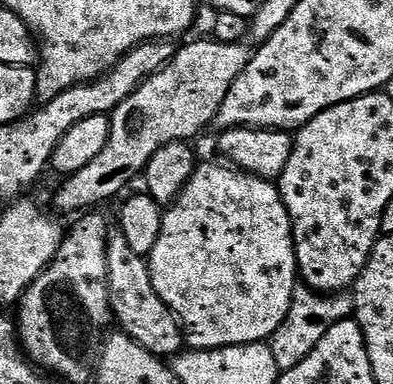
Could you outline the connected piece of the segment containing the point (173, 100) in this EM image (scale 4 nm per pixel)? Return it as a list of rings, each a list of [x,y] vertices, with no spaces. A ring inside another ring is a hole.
[[[212,37],[200,39],[197,43],[188,43],[185,47],[181,46],[176,52],[176,56],[154,77],[150,77],[118,109],[114,109],[110,116],[112,120],[112,132],[110,141],[106,141],[106,149],[90,161],[90,165],[78,169],[78,173],[67,176],[60,187],[60,207],[64,211],[76,211],[84,213],[89,209],[96,209],[99,203],[104,203],[107,199],[112,199],[131,179],[139,180],[144,173],[144,166],[162,149],[162,145],[171,143],[183,143],[192,141],[199,131],[204,131],[209,126],[215,124],[218,109],[222,109],[222,101],[226,101],[226,93],[230,93],[230,85],[238,81],[242,69],[252,59],[253,48],[247,47],[247,42],[220,43]]]

